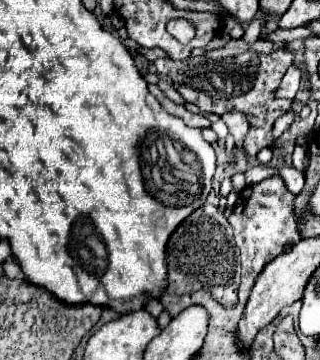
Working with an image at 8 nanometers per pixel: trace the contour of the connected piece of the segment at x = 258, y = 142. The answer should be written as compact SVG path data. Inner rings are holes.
M254 51L226 57L226 59L206 59L206 57L188 57L184 61L174 59L156 59L156 71L170 79L172 85L180 91L180 95L188 101L200 107L202 113L228 113L228 111L240 111L248 117L250 131L244 141L244 151L250 157L256 157L256 153L272 145L272 125L278 117L282 117L292 101L276 99L274 91L280 85L280 79L284 77L286 69L292 65L294 57L288 51L276 51L270 55L260 55Z

